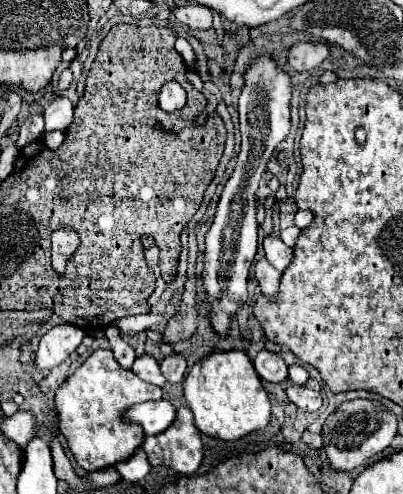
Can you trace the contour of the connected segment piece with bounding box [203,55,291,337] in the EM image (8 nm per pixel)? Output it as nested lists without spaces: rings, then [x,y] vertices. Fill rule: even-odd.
[[[269,57],[253,61],[245,73],[245,87],[239,97],[239,129],[241,151],[237,155],[237,167],[227,181],[217,205],[215,221],[205,237],[205,267],[203,285],[211,301],[211,319],[215,331],[225,337],[229,333],[231,315],[247,299],[247,275],[257,253],[257,185],[267,169],[267,161],[277,145],[289,135],[291,123],[291,77]]]

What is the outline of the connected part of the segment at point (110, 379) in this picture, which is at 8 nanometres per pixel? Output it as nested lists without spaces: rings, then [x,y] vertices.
[[[97,349],[89,359],[65,379],[55,393],[55,405],[59,413],[59,433],[67,439],[67,445],[75,461],[85,471],[99,471],[127,461],[143,443],[143,427],[137,423],[125,423],[123,411],[137,403],[161,399],[161,387],[145,383],[133,371],[117,365],[113,351]]]

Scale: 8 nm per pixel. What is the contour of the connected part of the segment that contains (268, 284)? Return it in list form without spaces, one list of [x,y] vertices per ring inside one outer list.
[[[265,257],[256,261],[254,275],[264,295],[269,297],[269,295],[275,295],[277,293],[281,273],[273,265],[269,265],[269,261]]]

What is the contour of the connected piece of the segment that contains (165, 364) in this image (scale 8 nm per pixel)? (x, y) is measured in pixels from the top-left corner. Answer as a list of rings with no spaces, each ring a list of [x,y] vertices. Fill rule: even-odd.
[[[173,353],[161,361],[161,371],[169,383],[181,383],[187,371],[187,361],[183,355]]]

